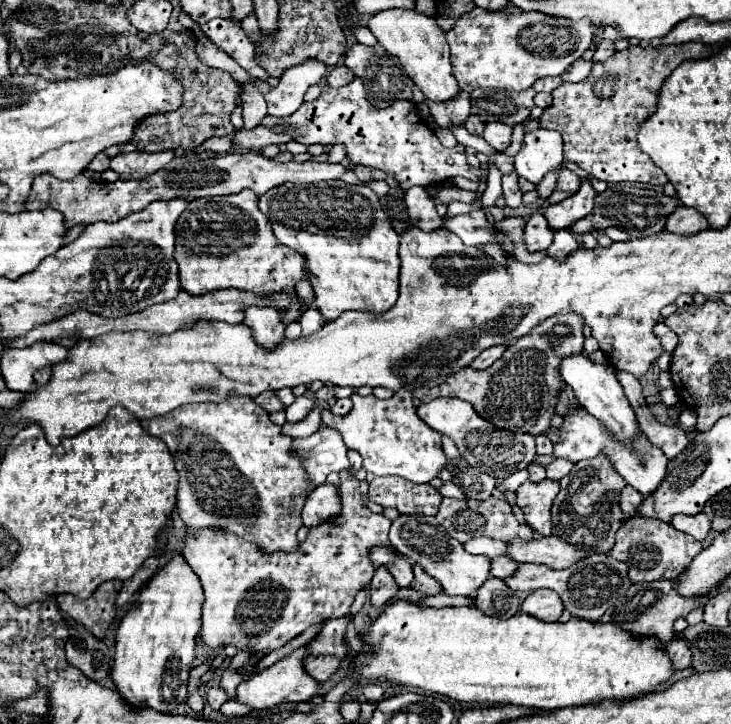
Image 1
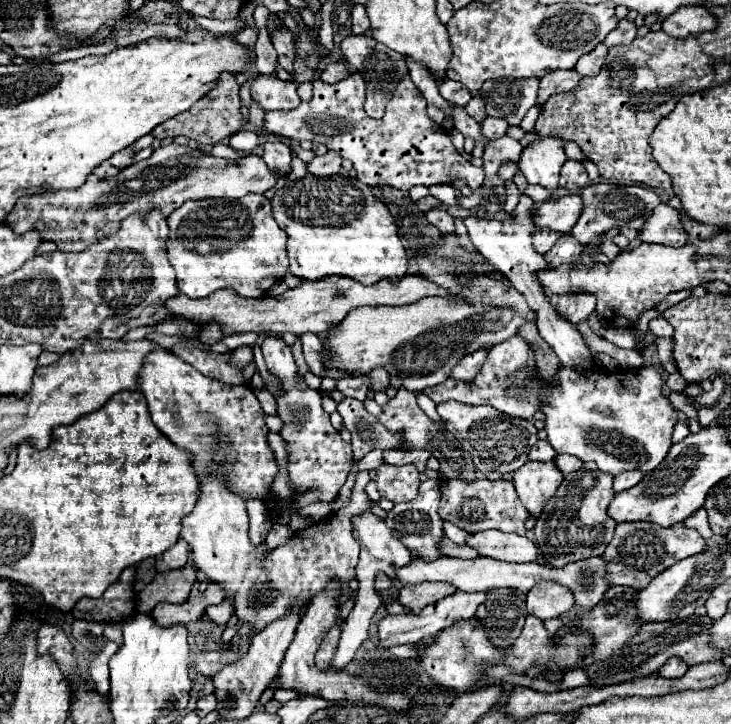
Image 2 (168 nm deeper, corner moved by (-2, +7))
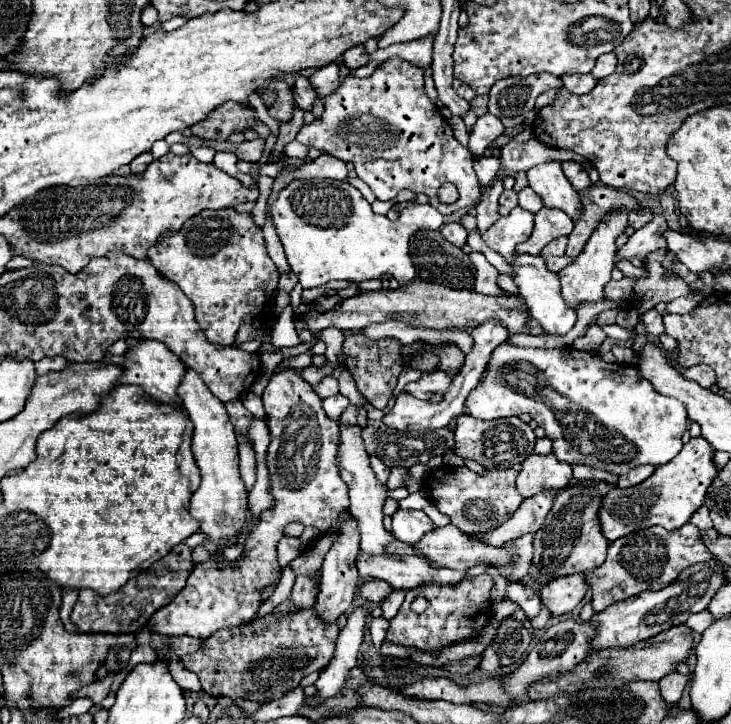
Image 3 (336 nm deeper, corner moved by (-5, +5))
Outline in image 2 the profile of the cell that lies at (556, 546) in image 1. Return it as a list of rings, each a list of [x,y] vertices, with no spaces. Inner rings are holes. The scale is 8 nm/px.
[[[485,530],[477,532],[467,540],[481,556],[503,560],[503,562],[535,562],[539,560],[539,548],[521,534],[501,532],[501,530]]]

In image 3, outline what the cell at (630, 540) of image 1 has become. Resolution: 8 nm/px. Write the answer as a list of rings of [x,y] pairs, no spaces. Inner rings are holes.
[[[690,522],[672,532],[662,526],[650,526],[622,536],[608,546],[608,556],[602,568],[586,572],[592,588],[592,608],[594,612],[602,612],[610,604],[636,596],[644,590],[662,590],[674,582],[684,568],[706,560],[712,560],[712,556],[702,540],[698,540],[698,528]]]

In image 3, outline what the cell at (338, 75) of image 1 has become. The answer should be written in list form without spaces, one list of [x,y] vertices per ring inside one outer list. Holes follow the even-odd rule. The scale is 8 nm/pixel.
[[[328,64],[326,68],[318,68],[318,72],[314,72],[308,80],[310,80],[310,86],[316,90],[318,96],[324,98],[324,96],[332,94],[340,86],[338,64]]]

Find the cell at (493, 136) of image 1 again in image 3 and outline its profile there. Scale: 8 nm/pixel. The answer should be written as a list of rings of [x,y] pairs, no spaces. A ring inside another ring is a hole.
[[[484,114],[476,120],[476,124],[472,126],[472,132],[470,132],[470,140],[468,140],[468,148],[470,152],[480,158],[484,154],[484,150],[504,132],[504,126],[502,122],[494,116],[494,114]]]

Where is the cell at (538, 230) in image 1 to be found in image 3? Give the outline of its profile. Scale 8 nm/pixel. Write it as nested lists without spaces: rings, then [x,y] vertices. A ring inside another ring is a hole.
[[[558,238],[558,240],[552,240],[544,250],[542,250],[542,258],[548,258],[548,256],[564,256],[566,252],[566,238]]]

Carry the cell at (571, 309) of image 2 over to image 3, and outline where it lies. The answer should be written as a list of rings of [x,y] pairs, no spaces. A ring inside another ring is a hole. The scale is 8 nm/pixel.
[[[624,210],[608,212],[598,224],[598,228],[594,230],[594,234],[590,236],[590,240],[586,242],[586,248],[582,250],[582,254],[572,264],[568,264],[564,270],[558,272],[560,286],[562,286],[562,298],[566,300],[566,304],[576,308],[582,302],[602,300],[602,290],[610,282],[610,272],[614,268],[614,256],[616,256],[614,240],[626,230],[626,226],[628,226],[628,214]]]

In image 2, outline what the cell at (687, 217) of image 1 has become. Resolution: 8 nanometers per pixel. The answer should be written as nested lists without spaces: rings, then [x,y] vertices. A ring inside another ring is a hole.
[[[659,204],[639,234],[641,242],[683,246],[687,242],[687,232],[683,228],[681,216],[681,210],[675,210],[669,204]]]

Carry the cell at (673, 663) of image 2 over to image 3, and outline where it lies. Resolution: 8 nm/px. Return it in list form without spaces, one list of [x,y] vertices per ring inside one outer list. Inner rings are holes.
[[[670,672],[666,674],[658,684],[660,684],[660,696],[666,700],[668,706],[678,704],[678,700],[682,698],[684,686],[690,680],[688,674],[678,674],[678,672]]]

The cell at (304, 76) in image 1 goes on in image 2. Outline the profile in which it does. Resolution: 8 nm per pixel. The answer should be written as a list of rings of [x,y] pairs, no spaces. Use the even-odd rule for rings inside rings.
[[[257,76],[251,86],[251,96],[265,110],[291,110],[301,104],[297,84],[291,80],[279,80],[271,76]]]

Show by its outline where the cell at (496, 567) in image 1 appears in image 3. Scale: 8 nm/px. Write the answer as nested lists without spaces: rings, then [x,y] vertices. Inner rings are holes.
[[[392,540],[388,546],[386,546],[386,552],[390,554],[416,554],[416,550],[404,542],[398,542],[398,540]]]

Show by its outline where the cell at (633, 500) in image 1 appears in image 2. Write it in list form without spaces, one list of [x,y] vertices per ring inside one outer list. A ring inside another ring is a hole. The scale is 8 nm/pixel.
[[[631,470],[631,472],[623,472],[623,474],[617,474],[615,476],[615,482],[613,482],[613,490],[615,492],[623,492],[623,490],[629,490],[633,486],[637,486],[641,482],[643,474],[639,474],[639,470]]]

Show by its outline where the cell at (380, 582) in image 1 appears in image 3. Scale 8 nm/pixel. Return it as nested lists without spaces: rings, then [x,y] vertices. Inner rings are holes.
[[[366,580],[358,588],[358,596],[366,602],[382,602],[390,592],[392,588],[384,580]]]

